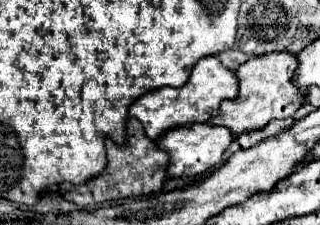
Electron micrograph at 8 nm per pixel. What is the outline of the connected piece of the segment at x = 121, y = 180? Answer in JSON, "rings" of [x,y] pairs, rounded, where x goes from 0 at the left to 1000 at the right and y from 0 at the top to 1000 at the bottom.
{"rings":[[[425,529],[400,538],[400,609],[388,636],[356,636],[344,609],[325,627],[331,680],[338,680],[338,733],[319,769],[319,813],[263,813],[250,831],[194,822],[194,876],[244,902],[256,920],[294,920],[325,893],[363,893],[388,876],[438,876],[469,867],[506,840],[506,813],[519,804],[519,680],[500,671],[481,627],[469,627],[444,573],[444,556]]]}

